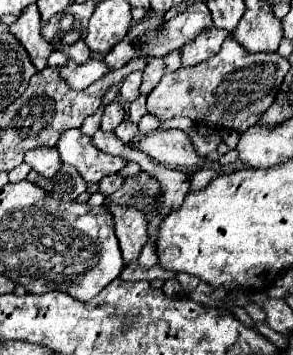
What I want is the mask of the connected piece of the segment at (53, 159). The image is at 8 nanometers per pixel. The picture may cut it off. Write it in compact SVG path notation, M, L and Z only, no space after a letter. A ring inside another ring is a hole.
M36 147L24 155L24 163L28 163L36 173L46 179L52 179L62 165L56 147Z

